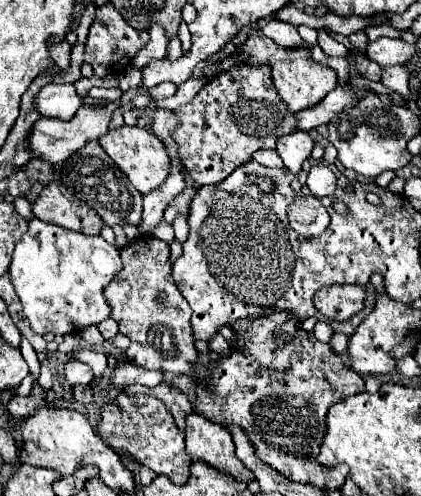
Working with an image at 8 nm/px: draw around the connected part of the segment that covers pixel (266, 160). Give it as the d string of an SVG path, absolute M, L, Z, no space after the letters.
M260 149L260 151L254 153L254 159L264 167L284 167L276 149Z

